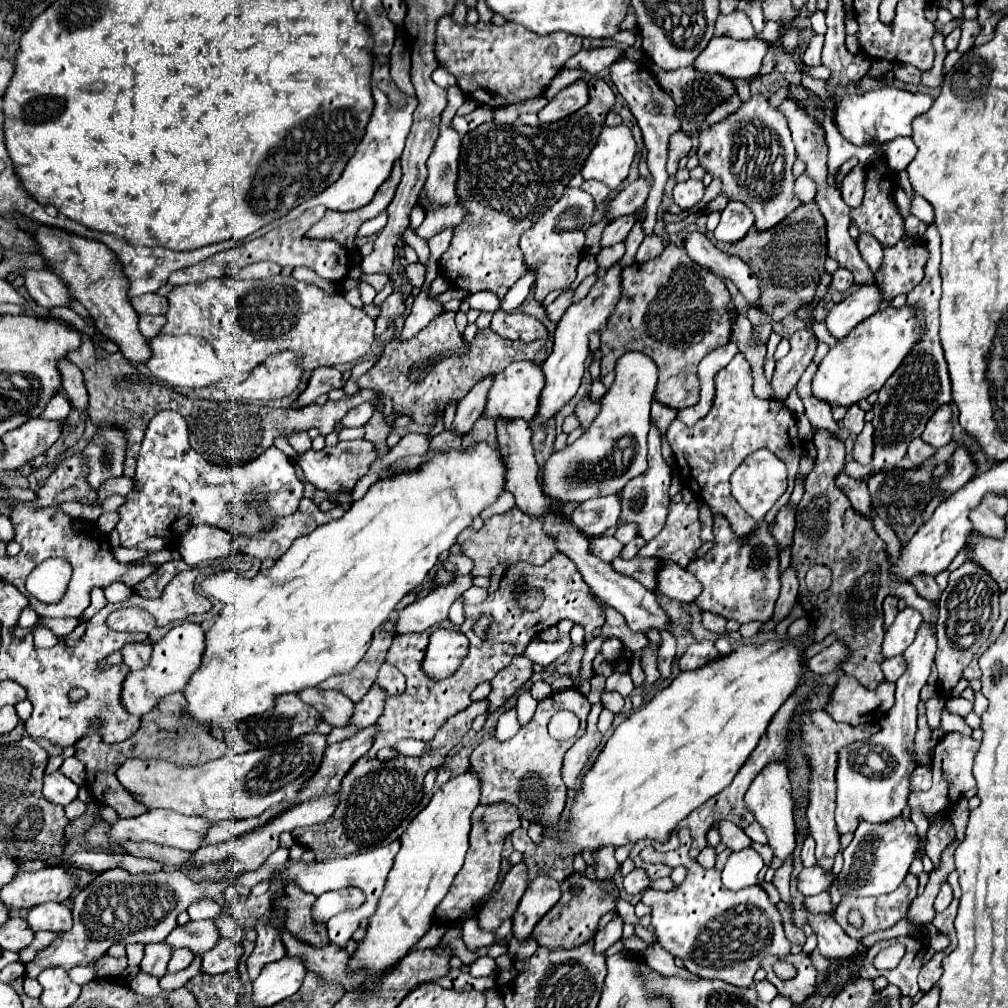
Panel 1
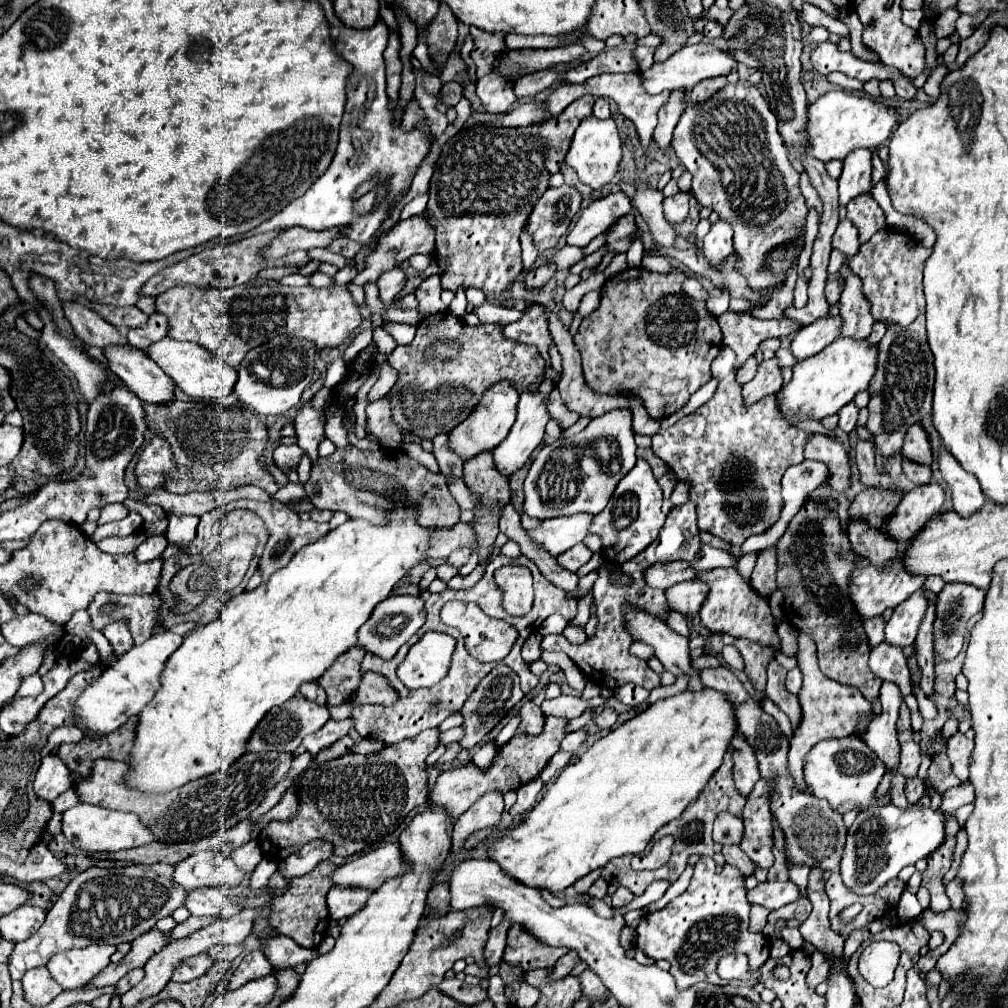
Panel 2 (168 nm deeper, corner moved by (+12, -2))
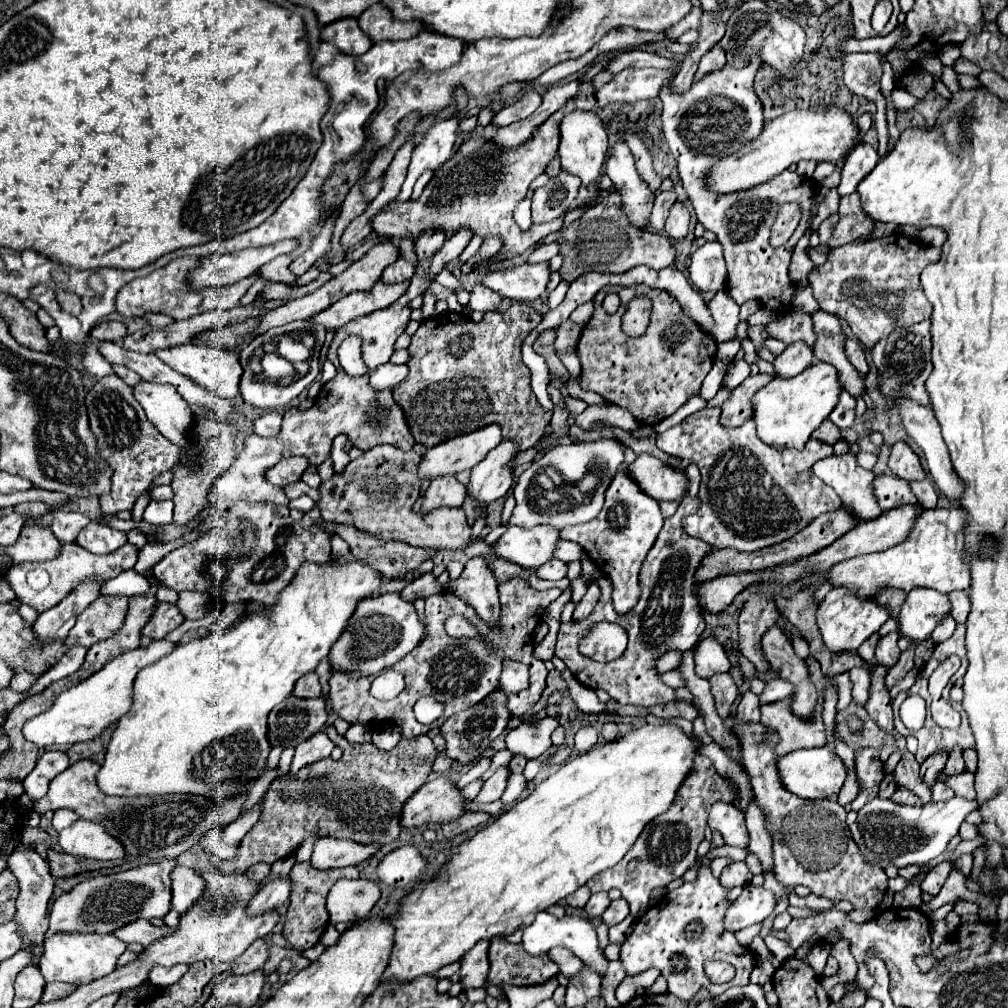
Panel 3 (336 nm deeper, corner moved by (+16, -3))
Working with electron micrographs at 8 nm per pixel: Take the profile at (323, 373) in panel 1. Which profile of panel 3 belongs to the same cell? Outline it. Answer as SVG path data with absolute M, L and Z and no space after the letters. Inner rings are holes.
M514 302L506 312L486 312L480 324L458 312L442 312L422 322L414 332L412 344L408 348L408 376L404 382L392 388L392 396L396 404L400 404L414 440L424 444L426 448L432 448L442 440L496 422L500 424L506 438L514 438L520 444L520 450L534 446L544 434L544 428L548 426L552 416L552 412L544 412L538 404L530 388L530 370L522 362L522 342L532 332L532 328L536 328L536 324L540 324L540 314L524 302Z

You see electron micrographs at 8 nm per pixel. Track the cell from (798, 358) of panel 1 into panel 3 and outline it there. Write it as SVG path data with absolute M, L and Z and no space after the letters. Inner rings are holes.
M770 374L748 376L740 386L732 390L732 396L722 404L720 422L724 426L736 428L742 426L752 416L752 396L772 380Z

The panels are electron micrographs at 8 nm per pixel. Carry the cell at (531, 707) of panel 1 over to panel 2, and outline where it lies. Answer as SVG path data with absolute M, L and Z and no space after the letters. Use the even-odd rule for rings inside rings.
M512 717L512 719L510 719L510 723L508 723L508 725L500 731L500 735L494 739L494 747L496 747L496 749L500 749L502 745L506 745L506 743L514 737L514 731L516 731L518 723L520 723L520 717Z

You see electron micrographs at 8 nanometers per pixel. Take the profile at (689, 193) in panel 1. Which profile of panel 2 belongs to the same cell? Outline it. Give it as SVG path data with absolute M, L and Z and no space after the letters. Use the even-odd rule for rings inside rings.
M676 193L664 199L664 215L670 223L682 223L688 217L688 193Z

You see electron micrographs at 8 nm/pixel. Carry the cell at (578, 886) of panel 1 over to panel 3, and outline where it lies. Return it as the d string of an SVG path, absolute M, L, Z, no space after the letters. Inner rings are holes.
M492 940L488 958L488 982L498 986L540 984L558 974L558 964L550 956L530 956L520 952L520 944L510 944L508 940Z

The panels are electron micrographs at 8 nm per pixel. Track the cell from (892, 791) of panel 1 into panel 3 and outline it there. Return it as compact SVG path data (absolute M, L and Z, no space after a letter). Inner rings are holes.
M828 746L790 752L788 756L782 756L778 760L778 770L780 770L782 784L796 796L802 796L808 800L826 800L830 796L838 796L848 776L848 768L840 760L840 756L834 754Z

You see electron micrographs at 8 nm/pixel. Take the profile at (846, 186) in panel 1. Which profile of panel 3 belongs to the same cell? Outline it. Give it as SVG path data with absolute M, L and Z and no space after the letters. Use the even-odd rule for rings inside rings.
M858 144L856 148L852 148L852 152L848 154L844 166L842 166L842 182L838 186L838 194L848 196L852 192L856 192L858 184L866 178L866 174L872 172L872 168L878 164L878 154L876 148L872 148L870 144Z

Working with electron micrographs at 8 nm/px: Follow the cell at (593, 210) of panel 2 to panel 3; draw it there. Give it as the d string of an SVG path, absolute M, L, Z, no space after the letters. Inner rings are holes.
M558 242L544 244L544 246L536 248L536 250L530 254L528 262L546 262L546 260L550 260L550 258L554 258L554 256L558 254L558 248L560 248L560 244L558 244Z

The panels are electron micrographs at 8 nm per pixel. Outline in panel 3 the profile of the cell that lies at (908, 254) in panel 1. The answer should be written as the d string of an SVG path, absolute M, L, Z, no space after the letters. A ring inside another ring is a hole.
M890 234L880 240L850 242L832 248L828 260L810 272L808 282L820 308L844 318L850 324L852 334L870 350L880 338L896 328L912 326L930 318L932 306L922 292L918 276L924 266L938 258L940 248L926 246L908 236Z

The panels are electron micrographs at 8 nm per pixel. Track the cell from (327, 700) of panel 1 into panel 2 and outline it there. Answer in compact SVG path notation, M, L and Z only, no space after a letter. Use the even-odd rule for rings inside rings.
M312 681L312 683L302 683L300 693L302 693L304 697L308 697L308 699L320 703L320 705L326 703L326 693L324 693L324 689L322 689L316 681Z

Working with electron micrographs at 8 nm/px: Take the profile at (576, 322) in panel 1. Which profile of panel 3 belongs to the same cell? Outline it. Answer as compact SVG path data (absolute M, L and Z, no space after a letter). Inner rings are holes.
M504 438L488 456L472 468L470 484L466 486L466 496L478 504L490 504L508 494L514 482L514 468L510 462L518 454L516 440Z

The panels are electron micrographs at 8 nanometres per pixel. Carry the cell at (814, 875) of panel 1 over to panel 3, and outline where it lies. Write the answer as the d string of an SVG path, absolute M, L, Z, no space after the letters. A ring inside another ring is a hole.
M748 884L744 886L744 892L728 908L724 924L728 930L738 932L750 924L758 924L766 920L772 914L774 906L776 906L774 892Z

